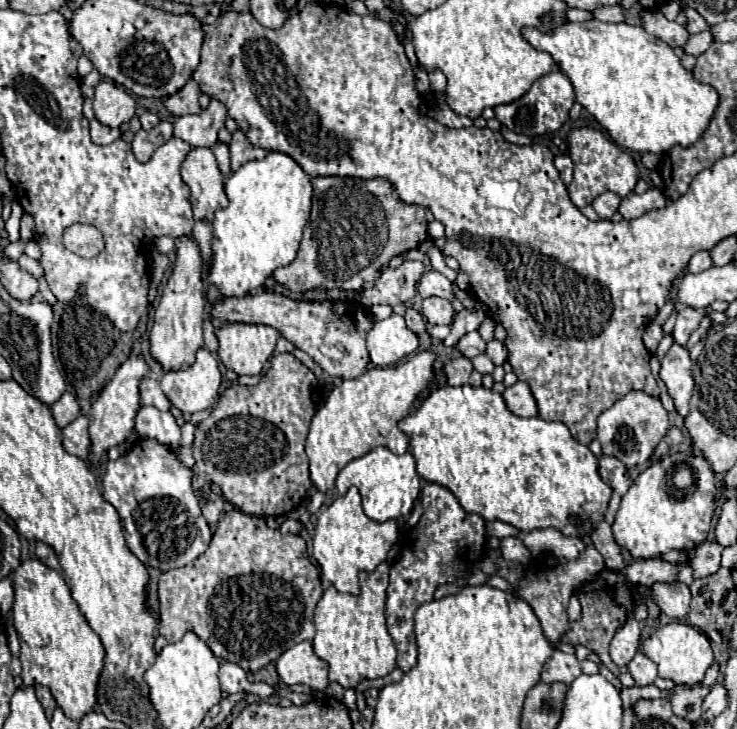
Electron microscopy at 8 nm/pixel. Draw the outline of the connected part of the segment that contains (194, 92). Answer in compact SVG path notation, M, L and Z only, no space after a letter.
M190 80L190 82L186 82L186 86L182 90L178 90L178 94L172 94L170 98L162 98L162 104L174 116L198 114L202 110L198 104L198 96L200 96L198 82Z

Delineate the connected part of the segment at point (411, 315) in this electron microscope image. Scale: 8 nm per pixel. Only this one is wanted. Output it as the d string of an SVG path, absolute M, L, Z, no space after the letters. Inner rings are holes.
M408 308L406 310L406 314L404 314L404 318L406 318L406 326L414 332L414 334L422 334L424 332L424 328L426 328L426 324L424 324L424 318L422 318L422 314L420 312L416 312L414 308Z

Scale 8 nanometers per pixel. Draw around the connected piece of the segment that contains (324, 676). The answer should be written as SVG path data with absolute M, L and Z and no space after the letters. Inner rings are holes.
M300 642L288 648L276 662L276 670L284 684L302 684L312 690L328 686L328 664L318 658L310 642Z

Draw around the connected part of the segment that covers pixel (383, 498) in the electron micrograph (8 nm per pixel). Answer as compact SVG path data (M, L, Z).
M378 446L368 454L364 454L362 458L348 462L340 470L336 478L336 488L340 496L346 494L350 486L356 486L360 490L366 516L376 522L386 522L386 520L394 520L410 514L414 500L418 498L418 492L420 492L420 476L416 472L416 462L410 452L398 456L390 452L386 446Z

